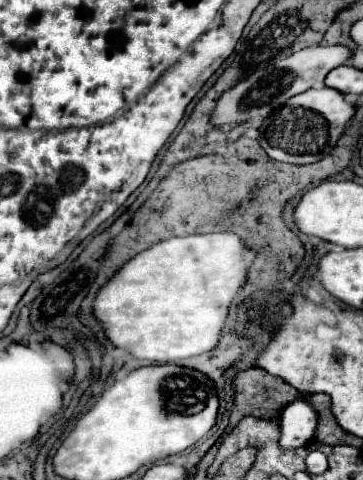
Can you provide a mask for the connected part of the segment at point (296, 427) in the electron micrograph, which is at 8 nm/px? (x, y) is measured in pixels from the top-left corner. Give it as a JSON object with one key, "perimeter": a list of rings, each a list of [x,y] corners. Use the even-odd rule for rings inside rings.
{"perimeter":[[[302,399],[290,403],[281,415],[281,437],[279,443],[285,450],[298,449],[312,441],[316,431],[318,415]]]}

